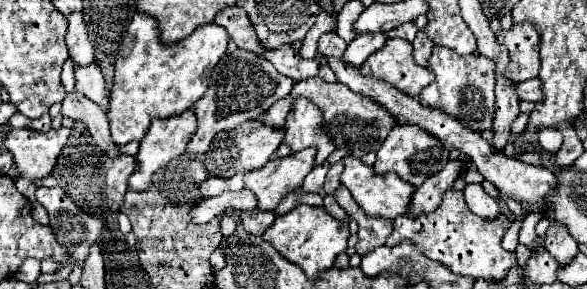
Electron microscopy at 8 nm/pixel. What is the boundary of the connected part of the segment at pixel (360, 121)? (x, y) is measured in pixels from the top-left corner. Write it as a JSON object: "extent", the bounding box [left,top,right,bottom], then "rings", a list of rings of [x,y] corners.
{"extent":[259,77,397,157],"rings":[[[309,77],[305,81],[299,81],[293,85],[289,97],[277,101],[277,105],[271,105],[261,117],[259,121],[271,127],[285,127],[285,117],[289,115],[289,109],[293,105],[295,99],[305,97],[309,101],[313,101],[321,113],[323,113],[323,121],[325,127],[321,127],[321,131],[335,141],[337,149],[349,149],[353,157],[363,157],[369,151],[377,151],[385,139],[385,135],[389,133],[389,129],[397,123],[393,119],[393,115],[389,115],[389,111],[385,111],[381,105],[377,105],[375,101],[371,101],[369,97],[363,97],[359,93],[353,93],[347,85],[341,83],[327,83],[321,77]]]}

